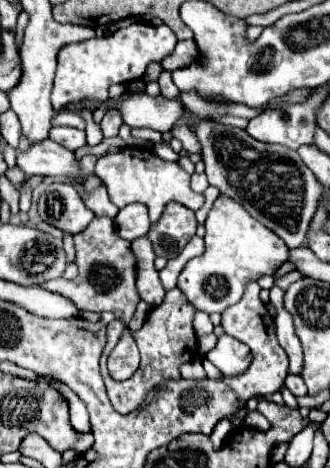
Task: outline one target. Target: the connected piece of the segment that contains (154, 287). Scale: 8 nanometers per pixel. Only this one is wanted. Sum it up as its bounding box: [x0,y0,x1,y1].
[131,237,165,307]

